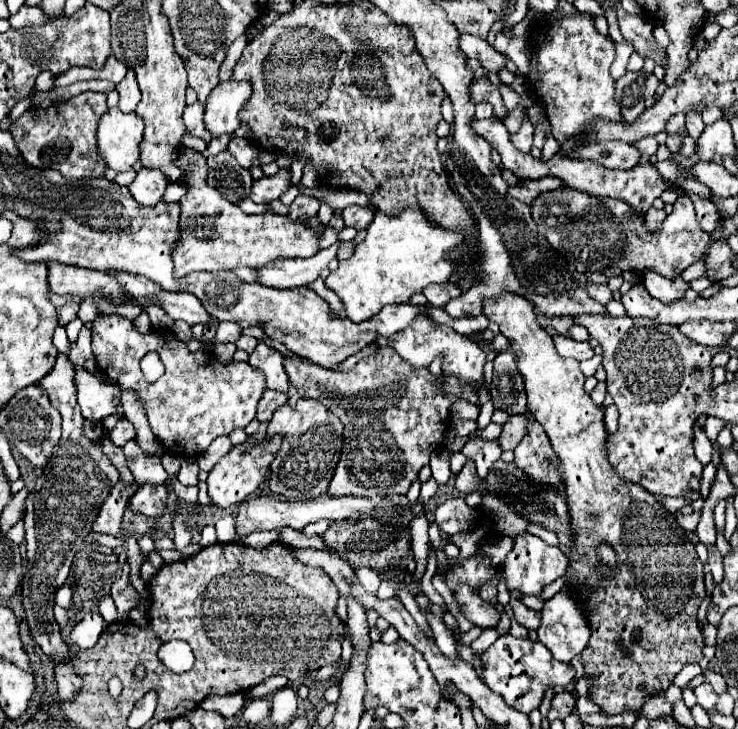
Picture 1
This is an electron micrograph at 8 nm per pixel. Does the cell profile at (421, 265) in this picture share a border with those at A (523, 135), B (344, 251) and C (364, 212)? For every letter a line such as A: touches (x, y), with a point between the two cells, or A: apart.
A: apart
B: touches (355, 247)
C: touches (371, 219)

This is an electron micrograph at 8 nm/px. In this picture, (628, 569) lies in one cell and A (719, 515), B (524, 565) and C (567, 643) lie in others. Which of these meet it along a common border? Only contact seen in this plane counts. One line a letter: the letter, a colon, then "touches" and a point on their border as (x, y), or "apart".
A: apart
B: touches (567, 565)
C: touches (583, 616)

